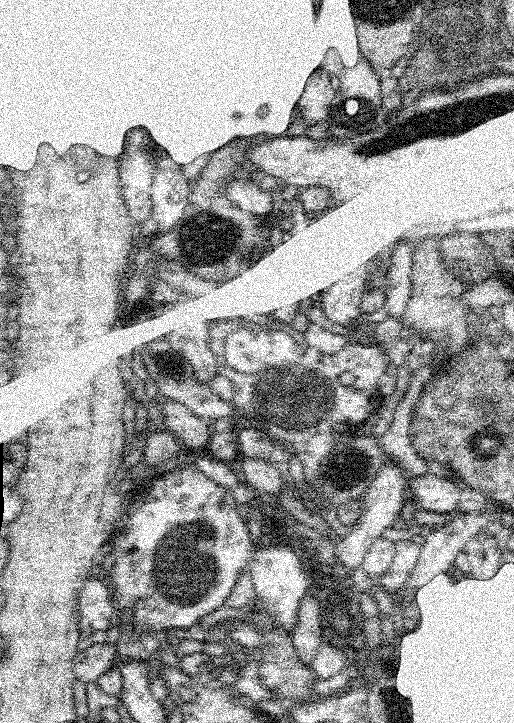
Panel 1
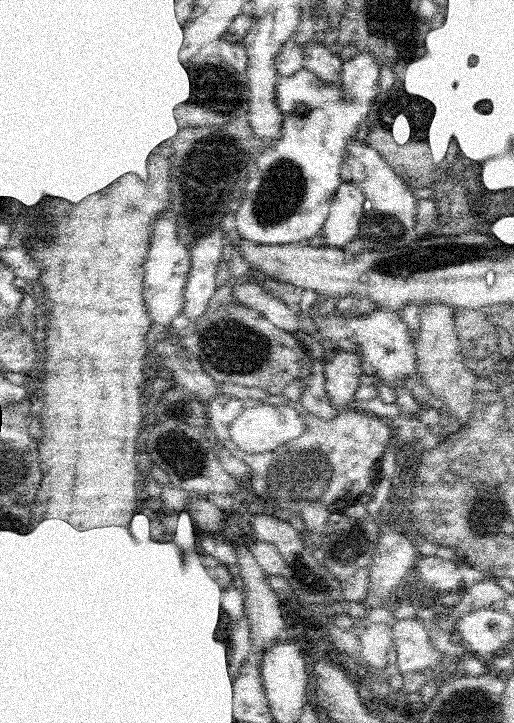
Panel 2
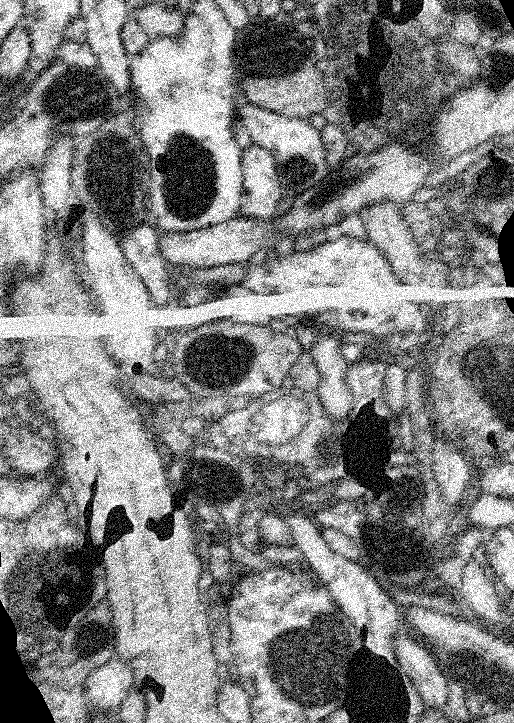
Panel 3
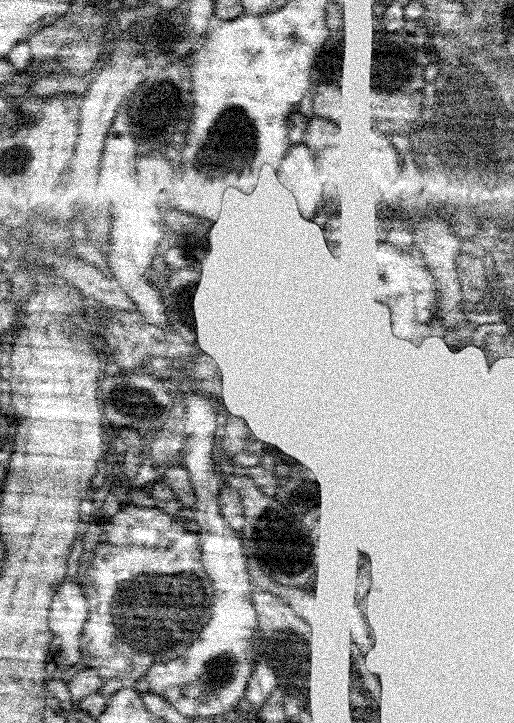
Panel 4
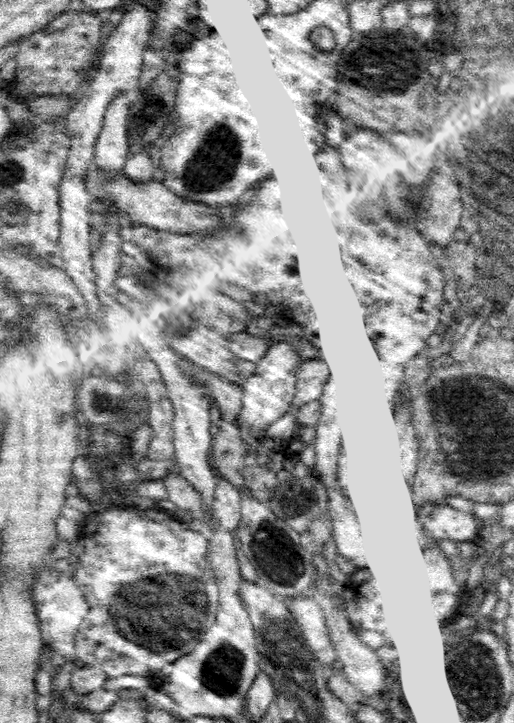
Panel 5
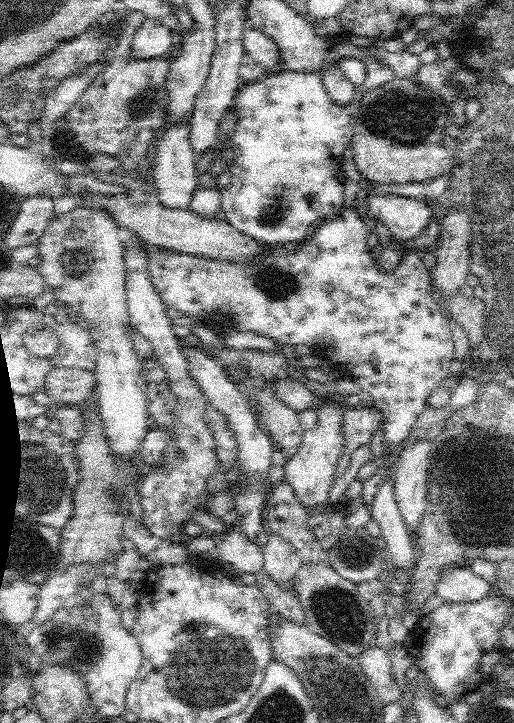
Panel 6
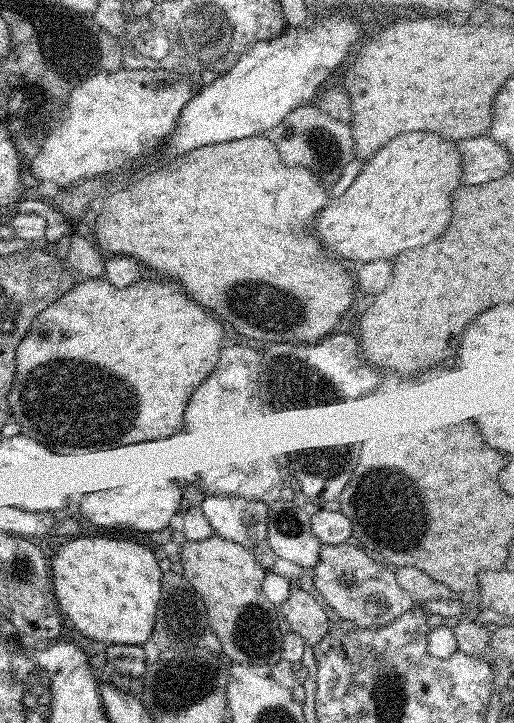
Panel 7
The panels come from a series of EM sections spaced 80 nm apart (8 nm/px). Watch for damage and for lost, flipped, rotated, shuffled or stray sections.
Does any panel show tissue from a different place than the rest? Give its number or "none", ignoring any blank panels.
7

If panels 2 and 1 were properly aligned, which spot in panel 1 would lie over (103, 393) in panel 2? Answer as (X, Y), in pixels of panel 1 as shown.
(81, 294)

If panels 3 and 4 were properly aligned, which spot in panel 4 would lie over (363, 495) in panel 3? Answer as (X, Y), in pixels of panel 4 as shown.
(274, 477)

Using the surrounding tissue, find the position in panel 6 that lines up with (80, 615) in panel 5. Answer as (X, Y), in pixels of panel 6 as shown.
(135, 673)

